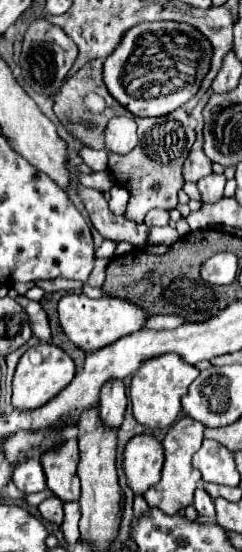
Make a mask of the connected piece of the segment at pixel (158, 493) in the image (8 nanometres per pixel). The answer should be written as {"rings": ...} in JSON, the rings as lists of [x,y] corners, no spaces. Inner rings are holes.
{"rings":[[[182,417],[168,429],[168,435],[162,441],[164,453],[166,453],[166,461],[164,461],[164,467],[162,467],[162,477],[154,485],[154,491],[144,493],[144,499],[148,501],[150,507],[158,507],[164,513],[174,515],[174,513],[178,513],[180,509],[184,509],[192,503],[194,489],[200,481],[200,473],[192,473],[192,455],[202,445],[202,431],[204,431],[204,425],[200,425],[200,421],[192,421],[192,417]]]}

